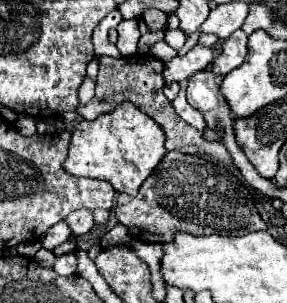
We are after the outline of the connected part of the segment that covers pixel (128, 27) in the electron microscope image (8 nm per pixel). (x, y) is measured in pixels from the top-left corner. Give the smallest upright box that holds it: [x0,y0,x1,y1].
[118,20,140,58]

